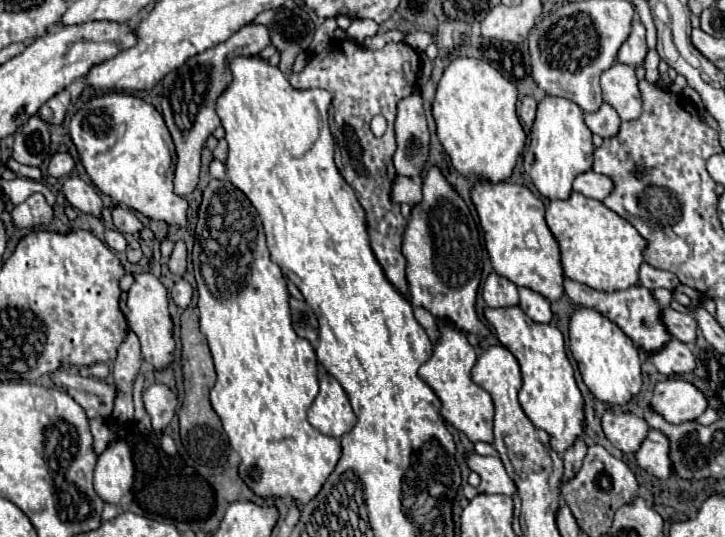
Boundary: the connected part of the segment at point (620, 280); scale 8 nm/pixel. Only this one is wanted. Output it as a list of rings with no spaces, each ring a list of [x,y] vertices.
[[[571,193],[565,201],[551,201],[547,207],[547,225],[561,245],[561,263],[565,277],[597,291],[619,291],[639,281],[639,267],[647,241],[639,231],[605,207],[597,199]]]

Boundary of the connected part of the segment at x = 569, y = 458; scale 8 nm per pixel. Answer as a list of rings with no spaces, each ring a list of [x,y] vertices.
[[[577,439],[577,441],[575,441],[575,445],[573,445],[571,449],[567,449],[567,451],[565,451],[565,455],[563,455],[565,471],[563,471],[563,479],[561,479],[563,483],[565,483],[567,479],[573,479],[573,477],[577,475],[577,471],[579,471],[579,467],[581,467],[581,463],[583,463],[585,453],[587,453],[587,445],[585,445],[585,441],[583,441],[583,439]]]

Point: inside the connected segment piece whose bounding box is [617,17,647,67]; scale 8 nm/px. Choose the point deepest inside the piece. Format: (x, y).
(633, 52)

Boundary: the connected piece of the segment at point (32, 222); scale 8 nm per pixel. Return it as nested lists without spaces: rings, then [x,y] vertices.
[[[33,193],[27,201],[13,209],[11,217],[13,223],[21,229],[35,229],[39,225],[47,225],[53,219],[53,209],[41,193]]]

